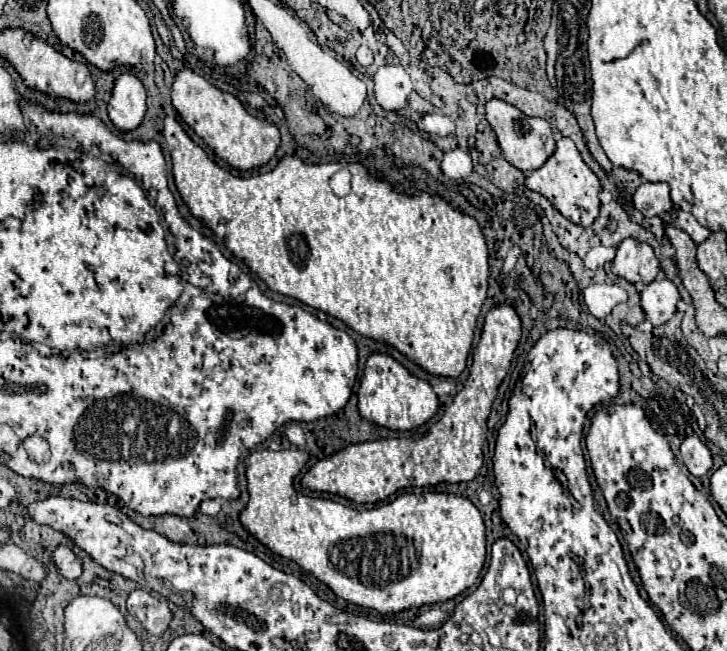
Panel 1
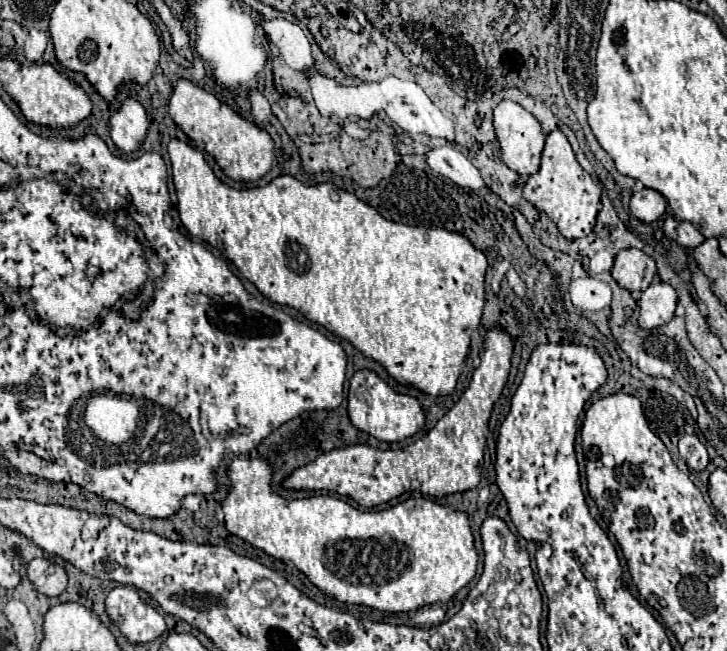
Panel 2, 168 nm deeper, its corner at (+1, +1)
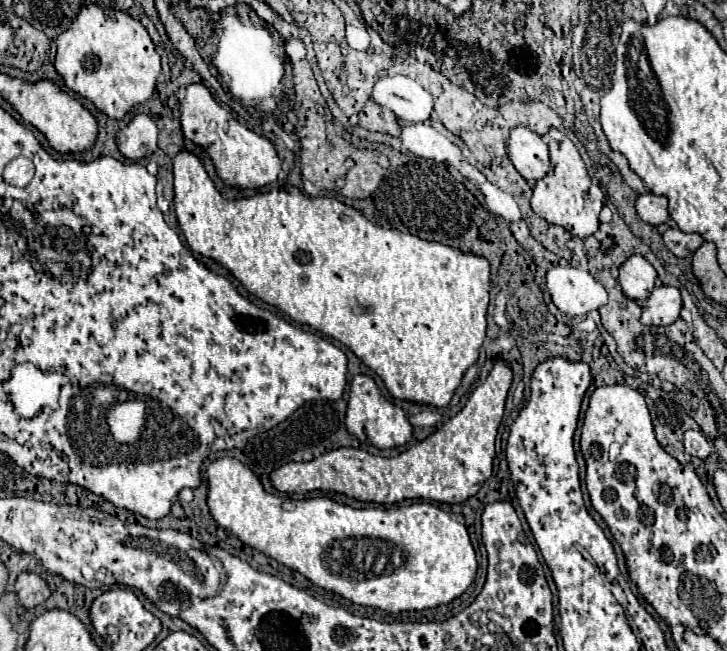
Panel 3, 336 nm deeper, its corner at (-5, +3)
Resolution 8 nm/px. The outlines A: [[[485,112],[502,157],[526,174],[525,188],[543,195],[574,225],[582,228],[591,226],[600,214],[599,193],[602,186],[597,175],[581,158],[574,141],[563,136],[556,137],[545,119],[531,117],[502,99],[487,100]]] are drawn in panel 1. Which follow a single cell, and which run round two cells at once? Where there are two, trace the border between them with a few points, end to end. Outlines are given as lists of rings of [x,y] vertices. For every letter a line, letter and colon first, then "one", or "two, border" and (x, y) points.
A: two, border (556, 137), (554, 150), (542, 165), (525, 173)

